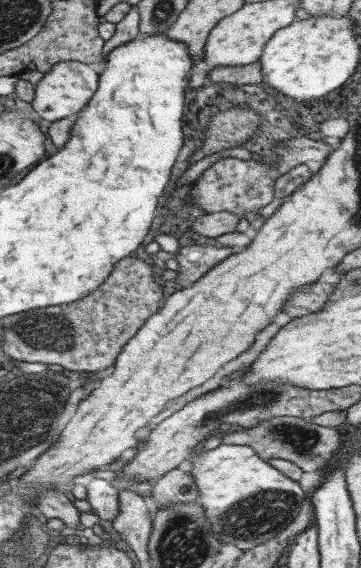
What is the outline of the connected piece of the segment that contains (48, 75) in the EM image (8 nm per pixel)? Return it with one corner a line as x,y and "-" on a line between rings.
56,62
43,73
43,77
34,86
30,104
49,124
65,117
75,116
95,92
98,78
98,69
95,66
82,62

